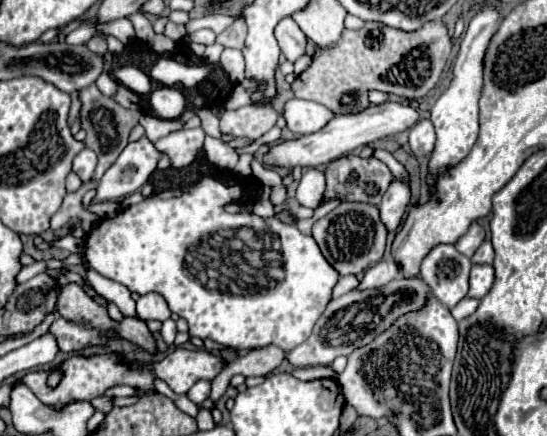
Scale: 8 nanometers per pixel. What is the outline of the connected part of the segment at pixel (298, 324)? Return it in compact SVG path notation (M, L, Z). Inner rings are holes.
M197 161L199 179L193 185L183 187L179 197L161 199L147 197L137 205L121 209L115 217L105 217L85 237L85 251L73 253L65 260L35 261L23 266L16 276L23 283L46 269L58 271L62 267L83 265L99 275L125 285L131 293L159 293L167 301L169 309L189 323L189 335L211 339L219 345L235 347L241 351L277 345L289 351L303 343L331 301L331 289L339 279L339 273L321 255L315 239L303 235L297 225L281 223L279 219L267 219L267 227L261 227L261 217L253 213L227 213L225 205L241 201L243 187L227 185L213 175L207 163ZM267 237L279 237L279 243L265 243Z

